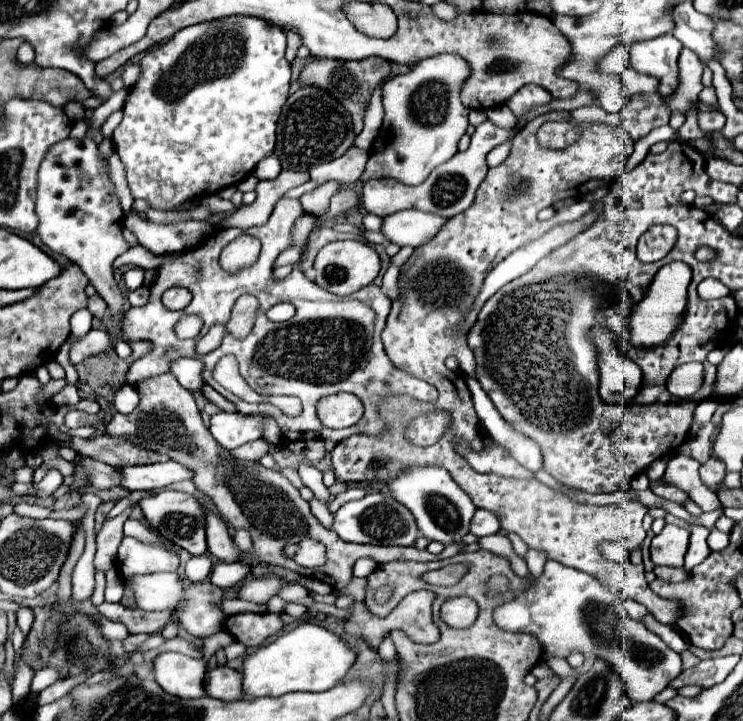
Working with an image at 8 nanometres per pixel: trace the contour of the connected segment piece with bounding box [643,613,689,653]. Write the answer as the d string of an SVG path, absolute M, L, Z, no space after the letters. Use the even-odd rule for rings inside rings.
M651 613L643 619L643 623L645 623L645 627L649 631L653 631L655 635L659 635L673 651L681 653L681 651L689 649L689 639L685 639L685 635L681 635L681 631L677 631L677 627L669 627L669 625L663 625L663 623L653 621L653 615Z

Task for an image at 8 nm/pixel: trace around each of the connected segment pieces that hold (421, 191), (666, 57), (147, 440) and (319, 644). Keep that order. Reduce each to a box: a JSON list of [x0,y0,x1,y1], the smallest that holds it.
[[361,121,519,217],[629,35,683,95],[105,373,441,589],[243,623,357,697]]

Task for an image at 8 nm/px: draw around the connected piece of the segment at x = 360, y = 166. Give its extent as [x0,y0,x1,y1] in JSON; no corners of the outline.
[309,147,369,185]

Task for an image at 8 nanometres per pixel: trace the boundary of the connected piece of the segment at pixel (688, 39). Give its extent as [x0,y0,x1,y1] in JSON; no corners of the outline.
[671,1,717,61]

